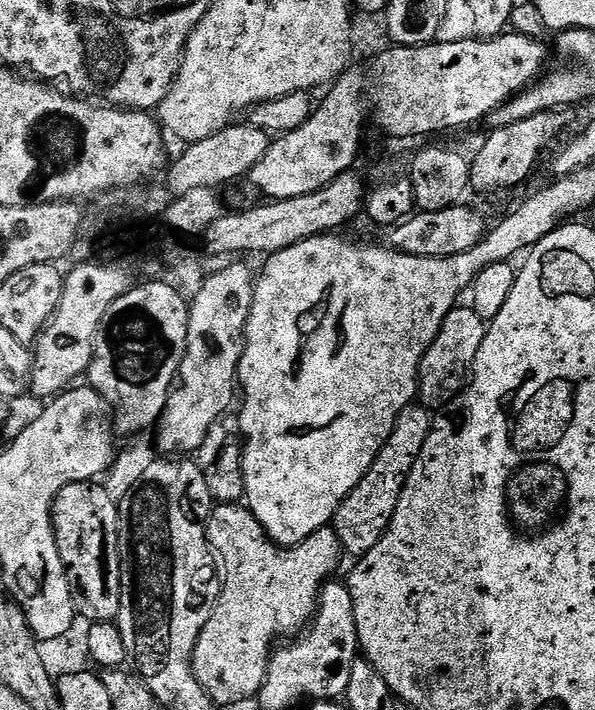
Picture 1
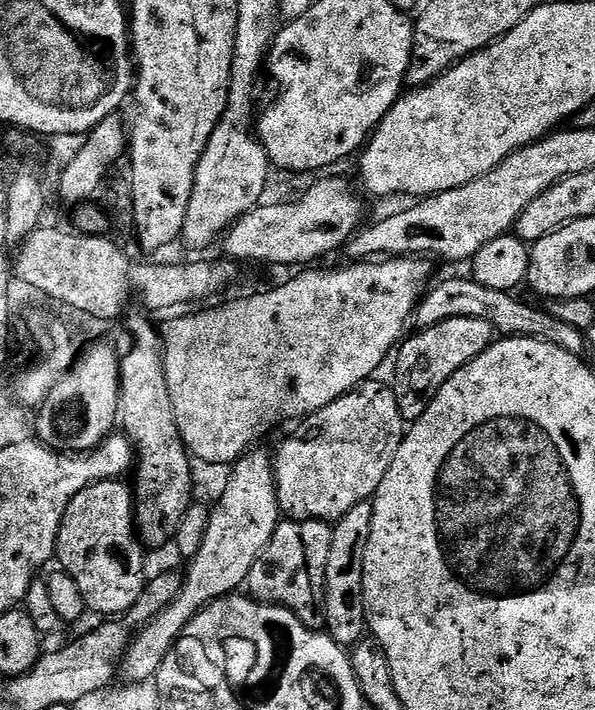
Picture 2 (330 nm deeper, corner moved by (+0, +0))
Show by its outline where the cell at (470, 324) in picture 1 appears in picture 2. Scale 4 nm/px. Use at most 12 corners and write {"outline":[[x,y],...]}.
{"outline":[[451,317],[399,345],[405,422],[494,343],[490,322]]}

